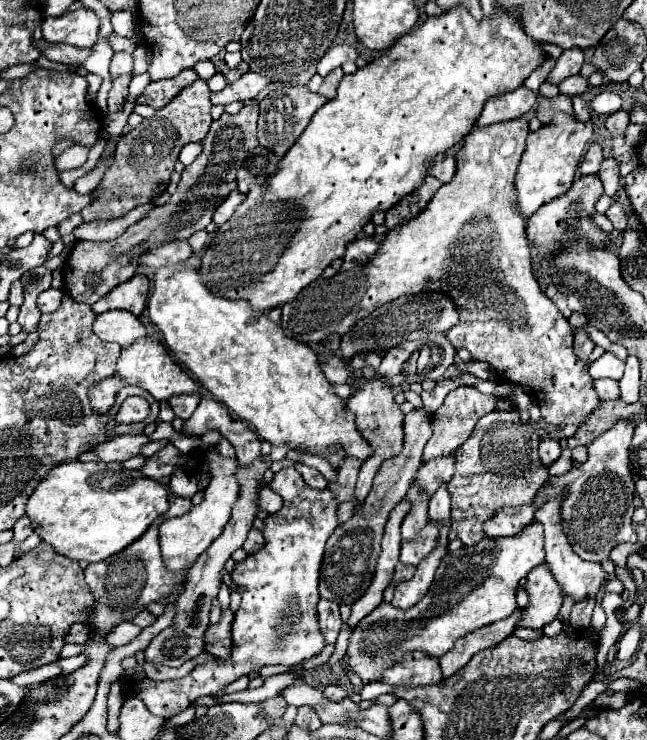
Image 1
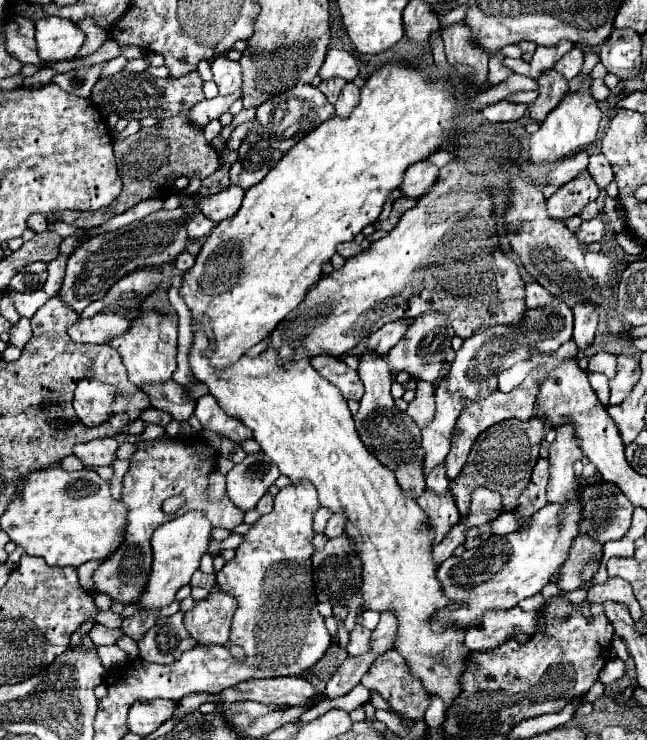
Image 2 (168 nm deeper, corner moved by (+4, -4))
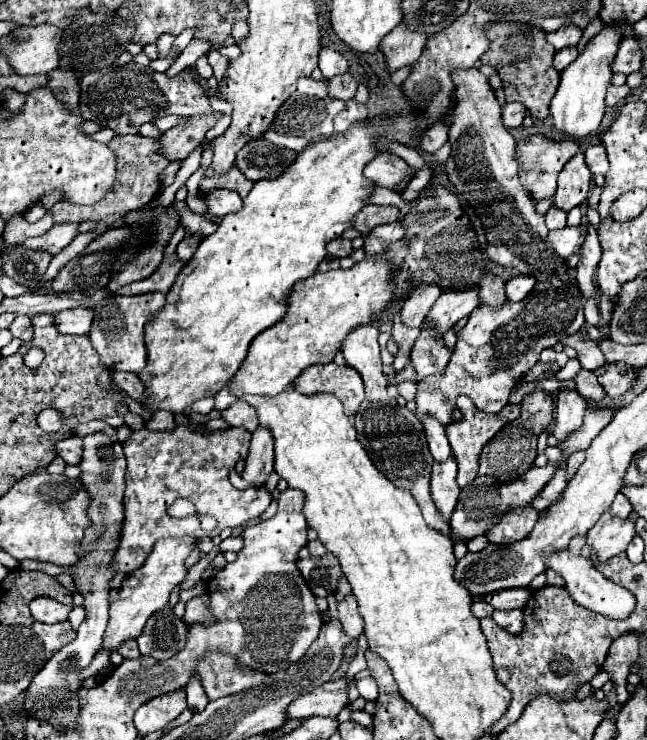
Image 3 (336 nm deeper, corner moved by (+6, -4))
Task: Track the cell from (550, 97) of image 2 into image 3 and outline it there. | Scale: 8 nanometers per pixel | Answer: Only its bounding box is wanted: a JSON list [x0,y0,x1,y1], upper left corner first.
[480,22,560,120]

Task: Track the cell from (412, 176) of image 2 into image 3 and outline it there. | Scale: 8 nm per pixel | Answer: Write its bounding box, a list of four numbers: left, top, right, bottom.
[366,154,410,190]

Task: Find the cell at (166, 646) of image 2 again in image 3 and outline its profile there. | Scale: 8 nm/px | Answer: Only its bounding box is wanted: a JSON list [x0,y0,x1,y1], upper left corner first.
[136,606,186,660]

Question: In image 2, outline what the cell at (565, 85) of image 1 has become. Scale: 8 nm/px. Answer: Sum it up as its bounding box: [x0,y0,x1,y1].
[590,79,610,101]

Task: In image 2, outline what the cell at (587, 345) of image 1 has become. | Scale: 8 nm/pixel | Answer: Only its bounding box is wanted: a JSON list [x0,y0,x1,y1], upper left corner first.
[572,302,598,348]

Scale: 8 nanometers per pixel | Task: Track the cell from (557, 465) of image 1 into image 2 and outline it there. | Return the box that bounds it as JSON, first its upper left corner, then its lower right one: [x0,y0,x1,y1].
[492,512,518,536]

